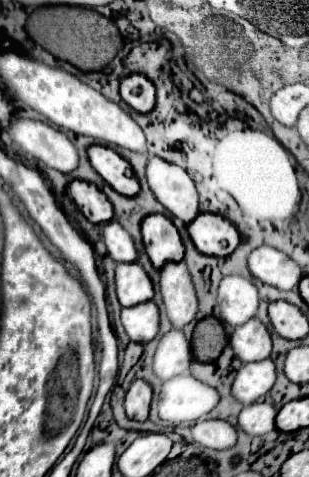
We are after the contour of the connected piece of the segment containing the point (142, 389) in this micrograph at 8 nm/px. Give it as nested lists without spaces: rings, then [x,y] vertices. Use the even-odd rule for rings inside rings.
[[[134,380],[126,394],[126,416],[138,422],[148,420],[152,400],[152,388],[144,380]]]

